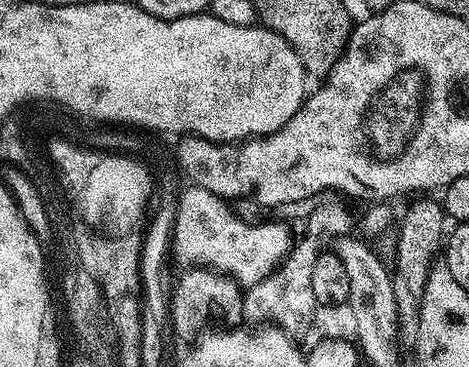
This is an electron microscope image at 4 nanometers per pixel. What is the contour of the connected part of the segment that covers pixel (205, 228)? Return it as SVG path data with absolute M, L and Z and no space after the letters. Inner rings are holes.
M189 187L182 189L178 194L178 210L172 230L172 253L182 261L190 261L194 267L211 267L222 274L231 277L242 287L249 287L260 283L264 278L271 276L274 269L290 253L290 229L278 221L266 221L262 226L258 223L243 221L231 208L226 207L227 202L217 197L212 191Z

